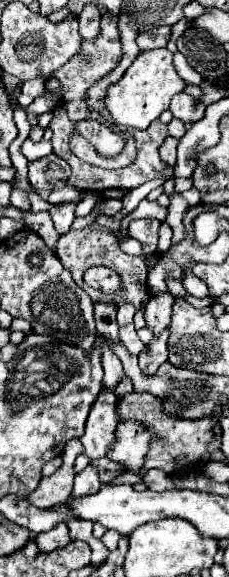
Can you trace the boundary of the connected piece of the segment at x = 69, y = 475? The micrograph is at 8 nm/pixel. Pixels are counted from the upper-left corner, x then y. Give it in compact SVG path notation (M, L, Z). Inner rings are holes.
M68 445L64 449L64 463L60 465L60 469L50 475L50 477L42 477L38 487L28 495L28 503L34 507L52 507L56 503L62 503L70 497L72 491L72 481L74 481L74 459L78 457L80 449L76 445Z

